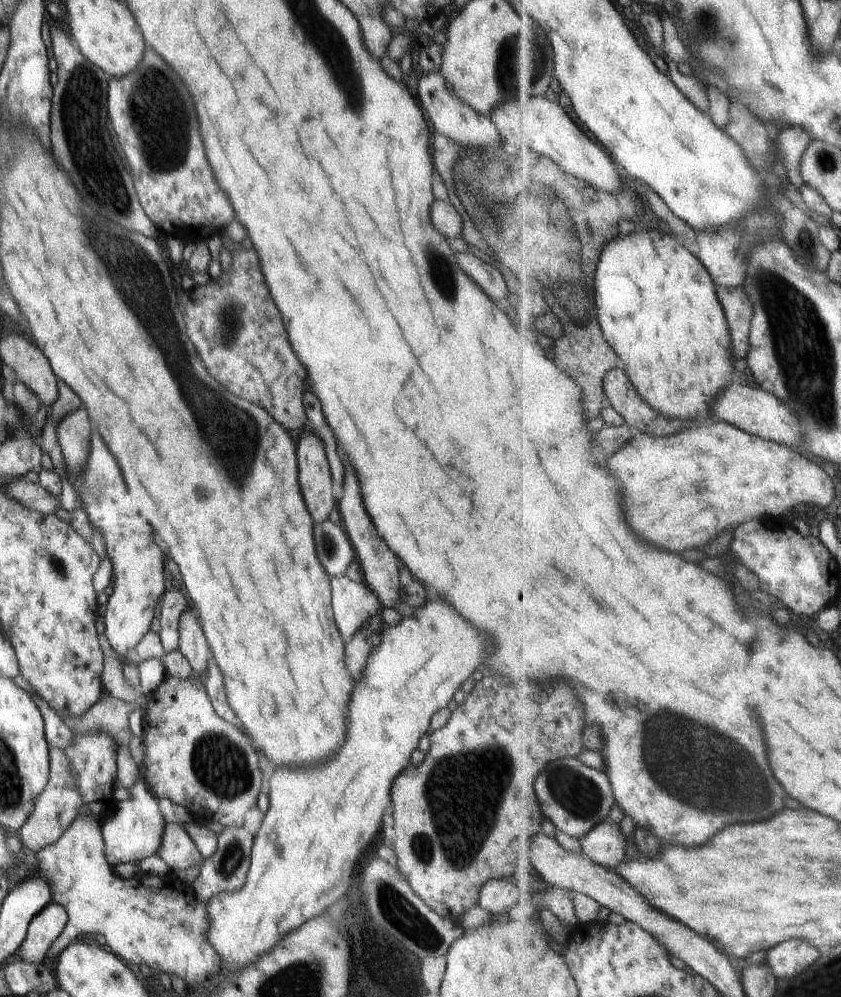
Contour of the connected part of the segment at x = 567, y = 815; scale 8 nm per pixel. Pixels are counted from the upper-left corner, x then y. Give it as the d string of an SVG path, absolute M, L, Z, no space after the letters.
M576 757L555 760L547 768L536 781L537 794L545 816L560 831L582 841L595 827L611 818L617 798L606 771L586 766Z

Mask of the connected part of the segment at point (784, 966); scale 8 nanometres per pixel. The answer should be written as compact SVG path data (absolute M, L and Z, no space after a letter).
M792 940L768 952L768 964L777 980L790 980L820 960L822 952L807 941Z

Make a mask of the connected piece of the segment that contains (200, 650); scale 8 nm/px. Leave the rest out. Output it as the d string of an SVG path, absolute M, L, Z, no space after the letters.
M186 610L180 616L179 622L179 649L188 659L196 676L203 677L206 674L208 659L212 656L206 636L198 624L198 618L190 610Z

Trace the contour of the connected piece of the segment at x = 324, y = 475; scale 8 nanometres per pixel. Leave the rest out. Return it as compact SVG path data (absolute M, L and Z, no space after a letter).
M304 431L296 445L296 456L300 470L298 482L308 512L314 522L324 522L336 507L338 494L330 475L323 441L312 431Z

